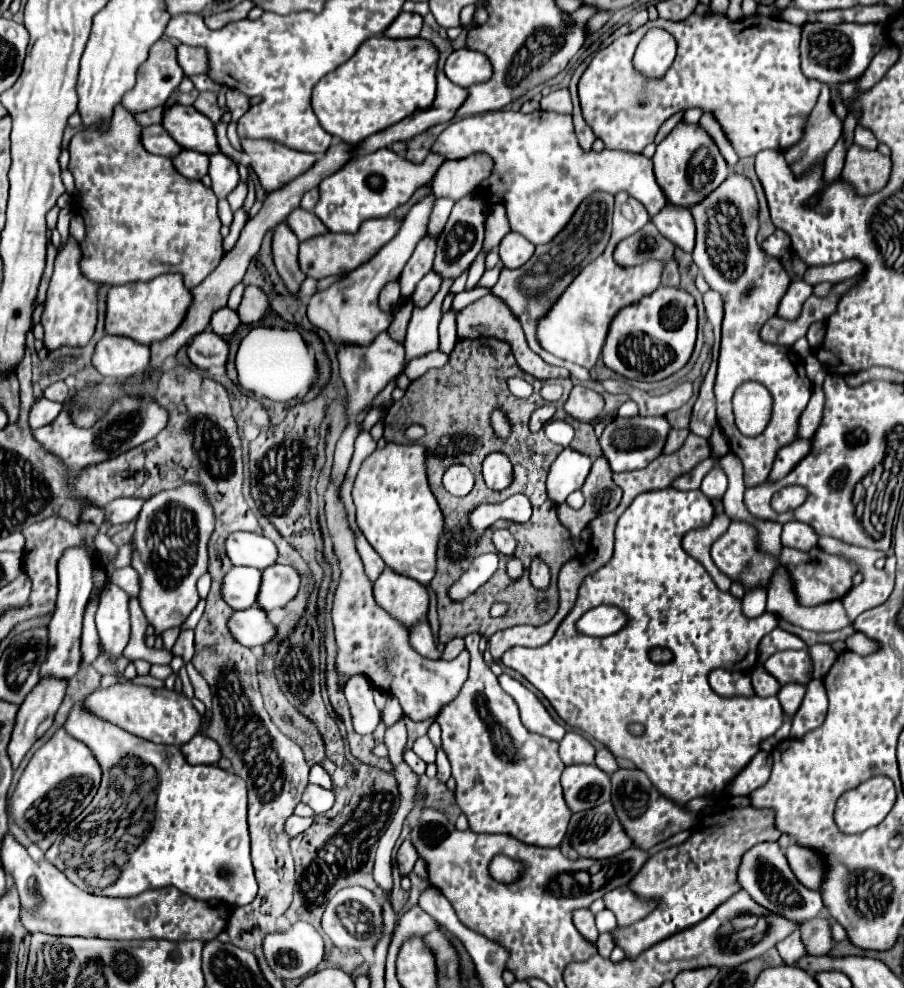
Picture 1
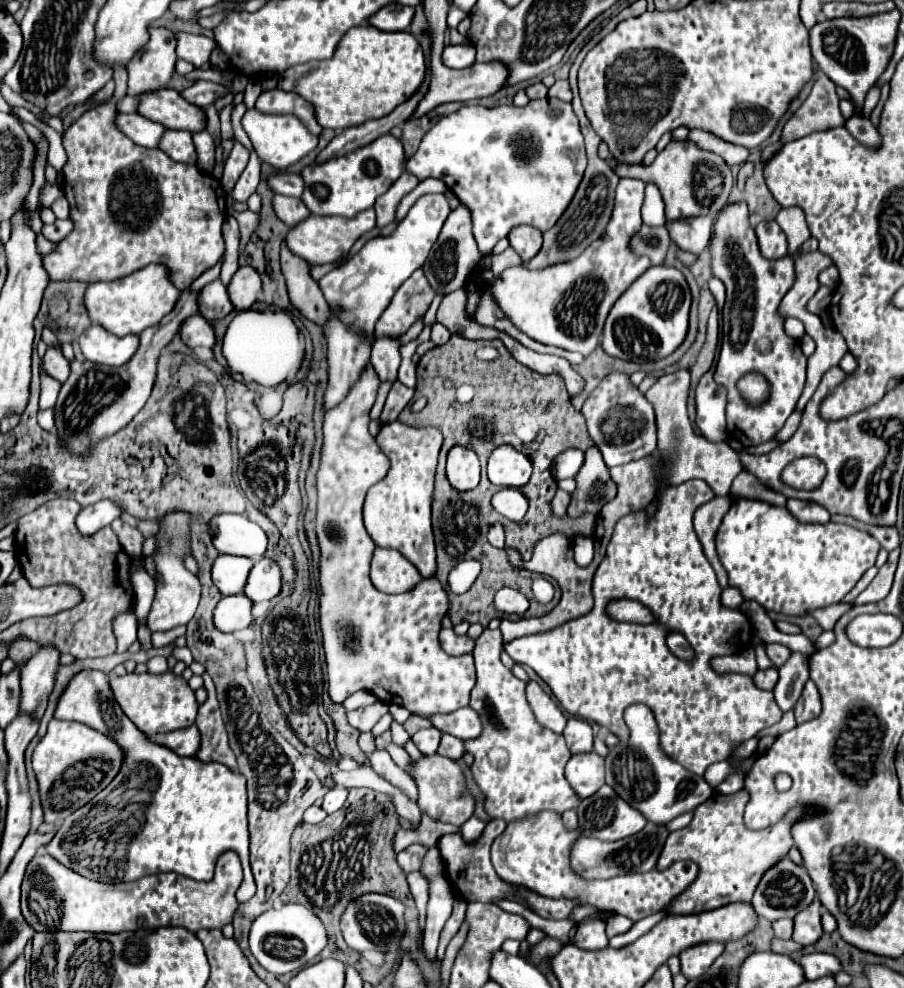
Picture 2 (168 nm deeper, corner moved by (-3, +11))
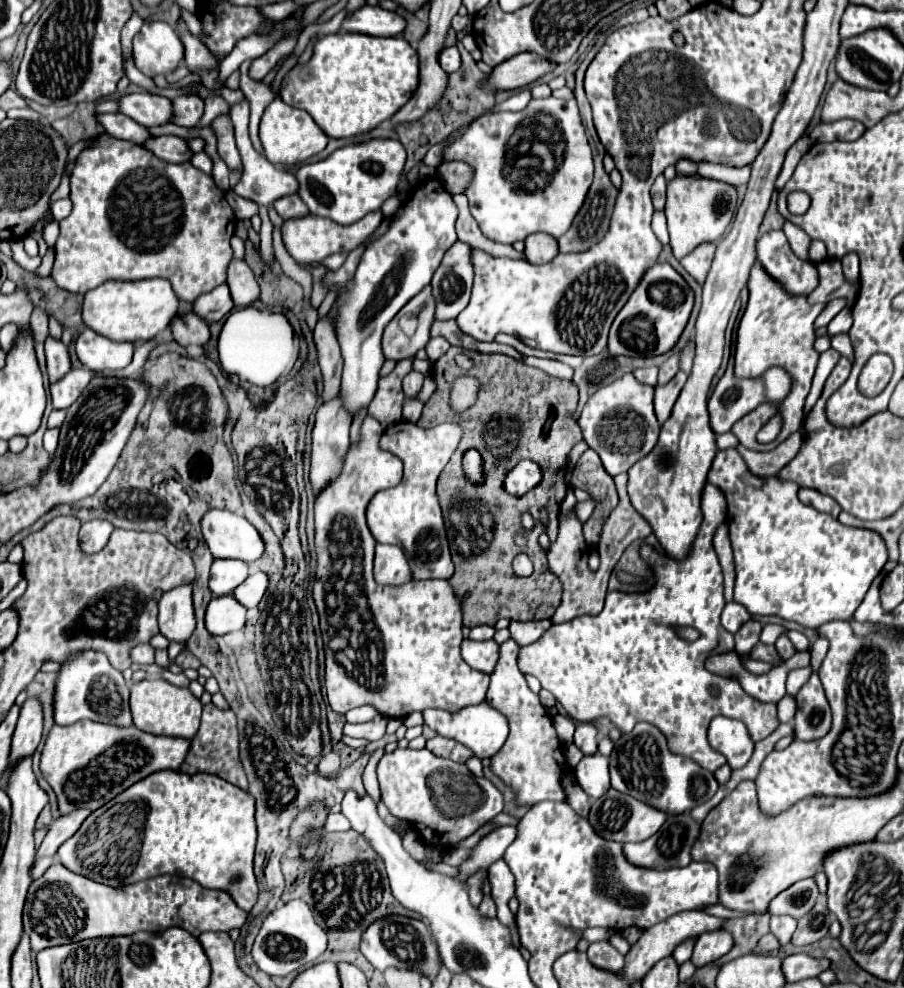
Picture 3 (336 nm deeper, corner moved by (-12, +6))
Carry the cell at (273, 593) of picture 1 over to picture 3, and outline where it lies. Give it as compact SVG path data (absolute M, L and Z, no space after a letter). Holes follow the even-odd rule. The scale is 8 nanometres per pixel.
M253 572L253 574L249 574L249 576L245 578L243 584L239 584L239 586L235 588L233 596L235 596L235 598L239 600L239 604L243 604L245 608L255 608L255 606L261 602L267 586L269 586L267 574L263 574L263 572Z

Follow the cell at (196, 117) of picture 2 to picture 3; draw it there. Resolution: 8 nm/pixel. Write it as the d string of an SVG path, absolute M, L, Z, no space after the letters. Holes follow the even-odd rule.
M149 92L123 94L119 100L119 112L133 118L141 126L161 126L173 116L171 100Z

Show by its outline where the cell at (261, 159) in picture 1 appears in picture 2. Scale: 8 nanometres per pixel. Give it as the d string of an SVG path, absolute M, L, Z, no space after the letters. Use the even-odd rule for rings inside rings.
M248 109L242 117L242 127L246 135L250 137L258 157L278 171L284 171L286 167L294 165L296 161L306 157L310 151L314 151L318 145L318 137L310 135L306 127L296 117L290 117L290 115L266 115L256 109Z

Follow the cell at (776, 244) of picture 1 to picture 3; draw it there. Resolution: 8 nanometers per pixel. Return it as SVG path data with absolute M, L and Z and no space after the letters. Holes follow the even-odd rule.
M781 230L767 232L757 240L757 260L791 296L807 296L819 284L815 264L797 258Z

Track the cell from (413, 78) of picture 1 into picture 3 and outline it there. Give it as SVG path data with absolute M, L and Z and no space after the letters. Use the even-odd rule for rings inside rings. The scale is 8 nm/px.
M337 32L319 38L311 60L287 72L279 96L285 104L309 112L329 138L353 138L389 120L407 104L417 84L419 58L403 38Z

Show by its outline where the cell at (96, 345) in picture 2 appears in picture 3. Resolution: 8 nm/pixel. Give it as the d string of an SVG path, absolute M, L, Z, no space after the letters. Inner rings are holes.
M85 328L75 340L75 352L79 362L93 370L119 370L125 368L133 358L133 344L129 342L113 342L97 332Z

